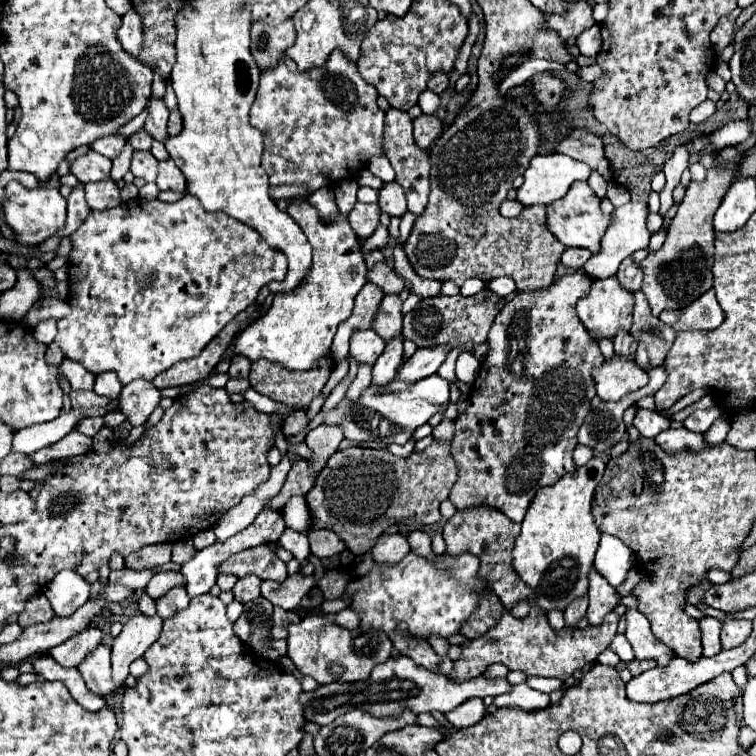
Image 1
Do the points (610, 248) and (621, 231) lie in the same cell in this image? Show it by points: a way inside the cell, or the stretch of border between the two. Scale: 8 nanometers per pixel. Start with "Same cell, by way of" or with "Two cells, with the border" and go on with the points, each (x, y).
Same cell, by way of (618, 240)

